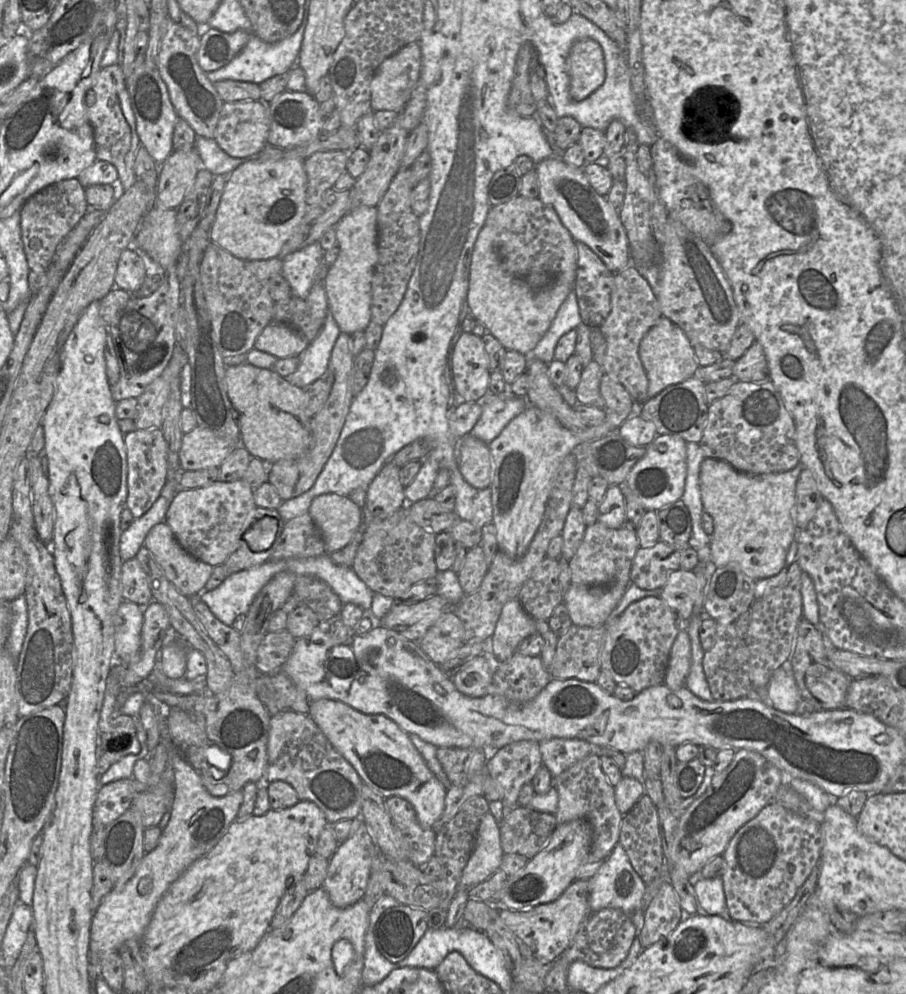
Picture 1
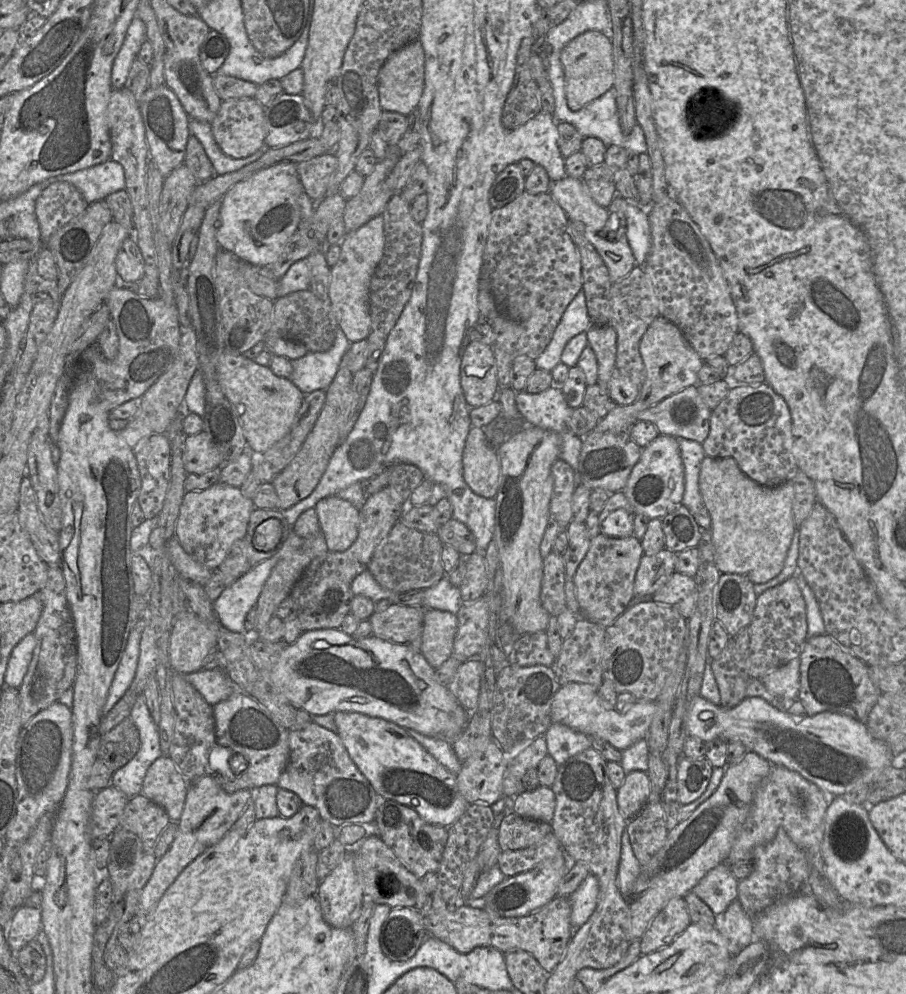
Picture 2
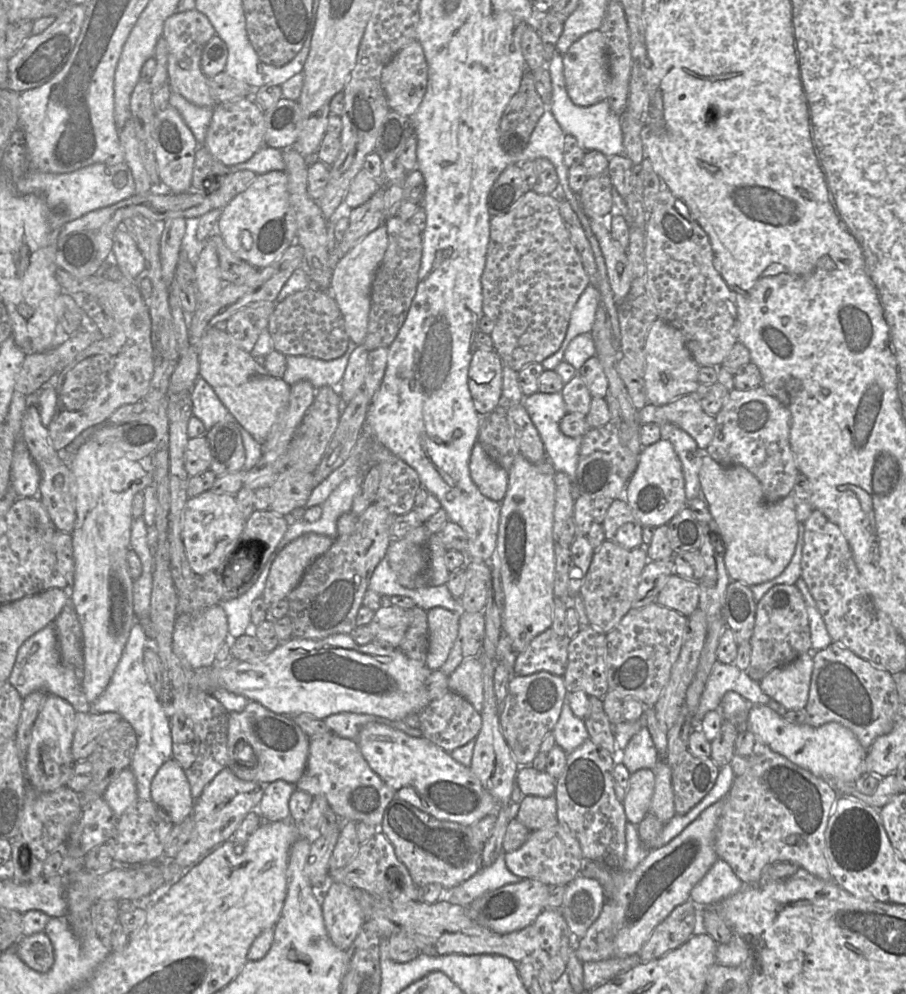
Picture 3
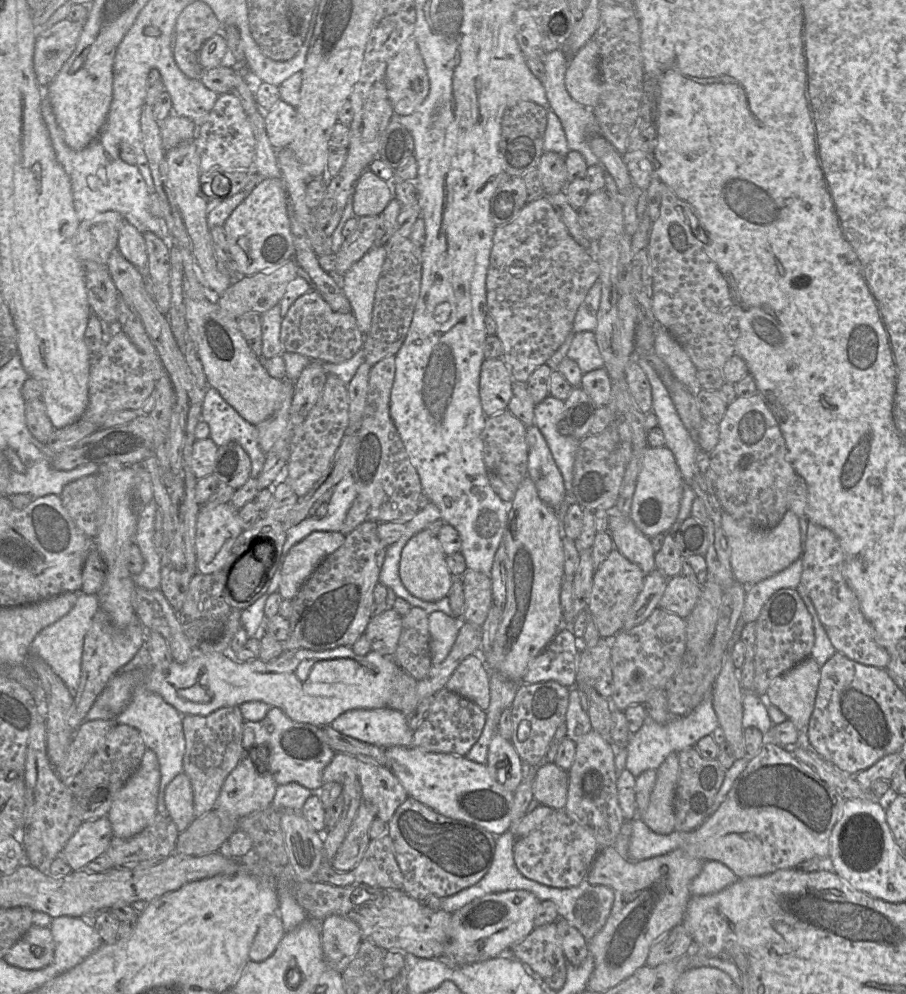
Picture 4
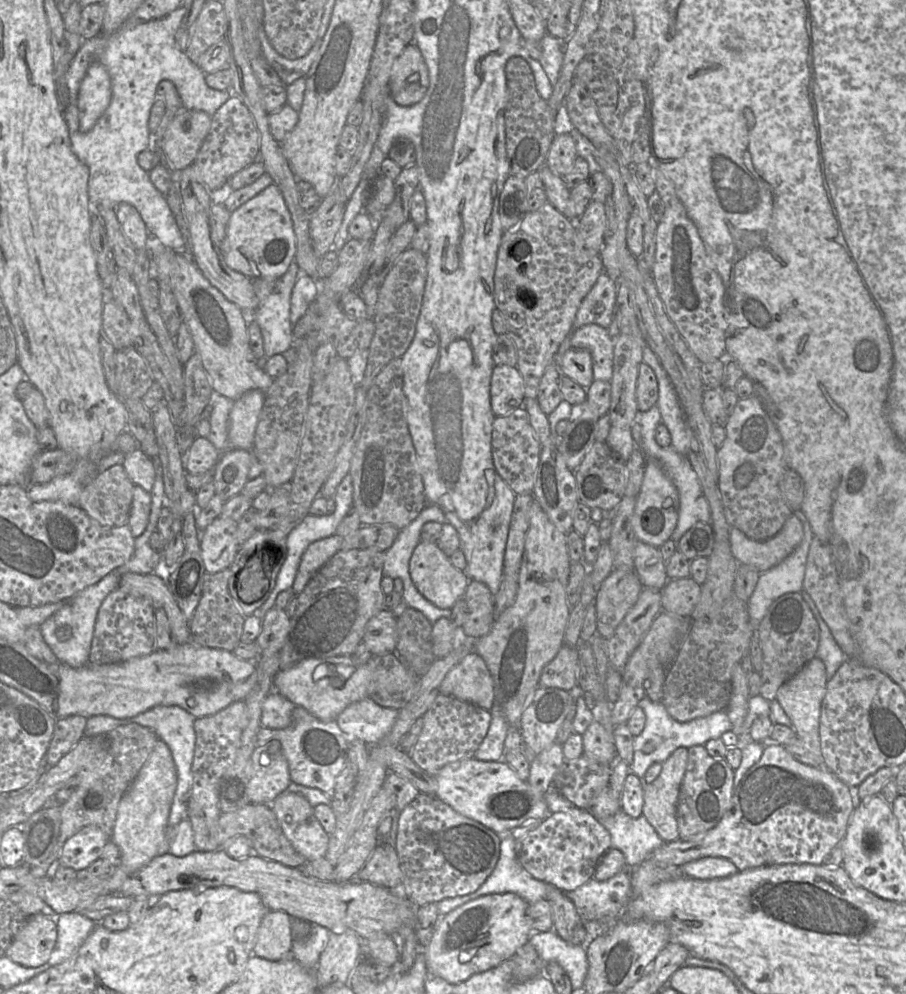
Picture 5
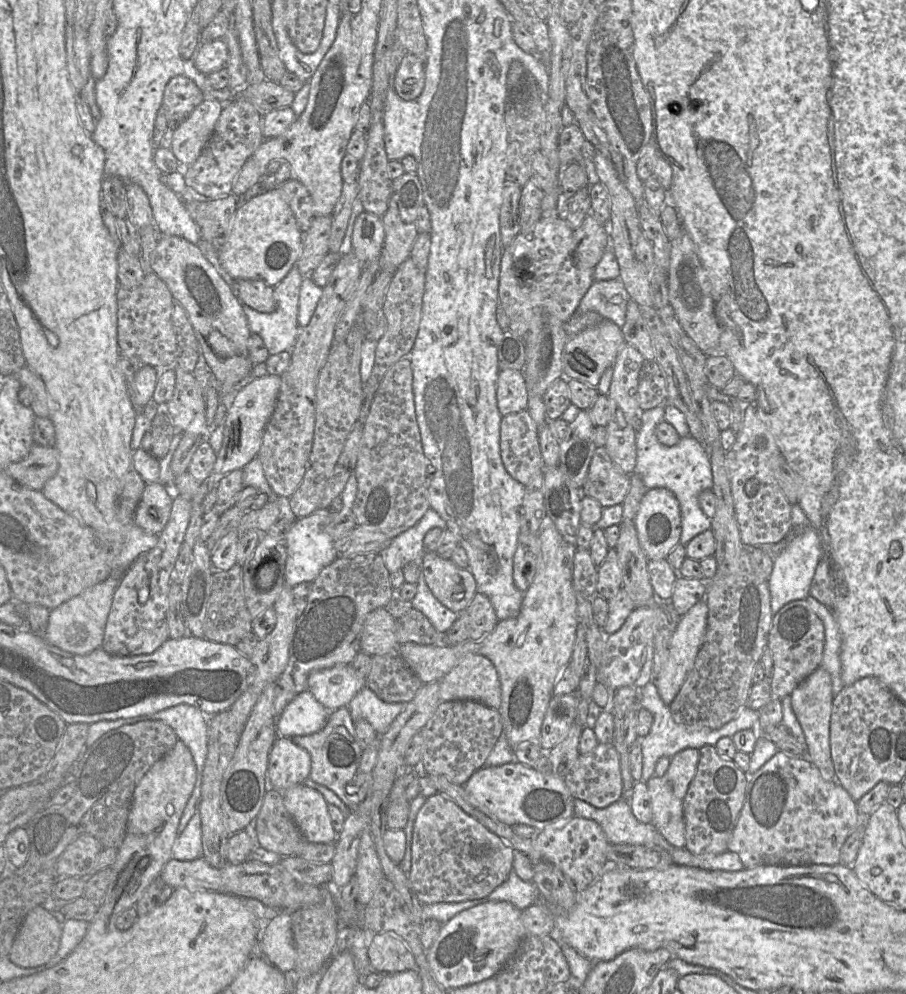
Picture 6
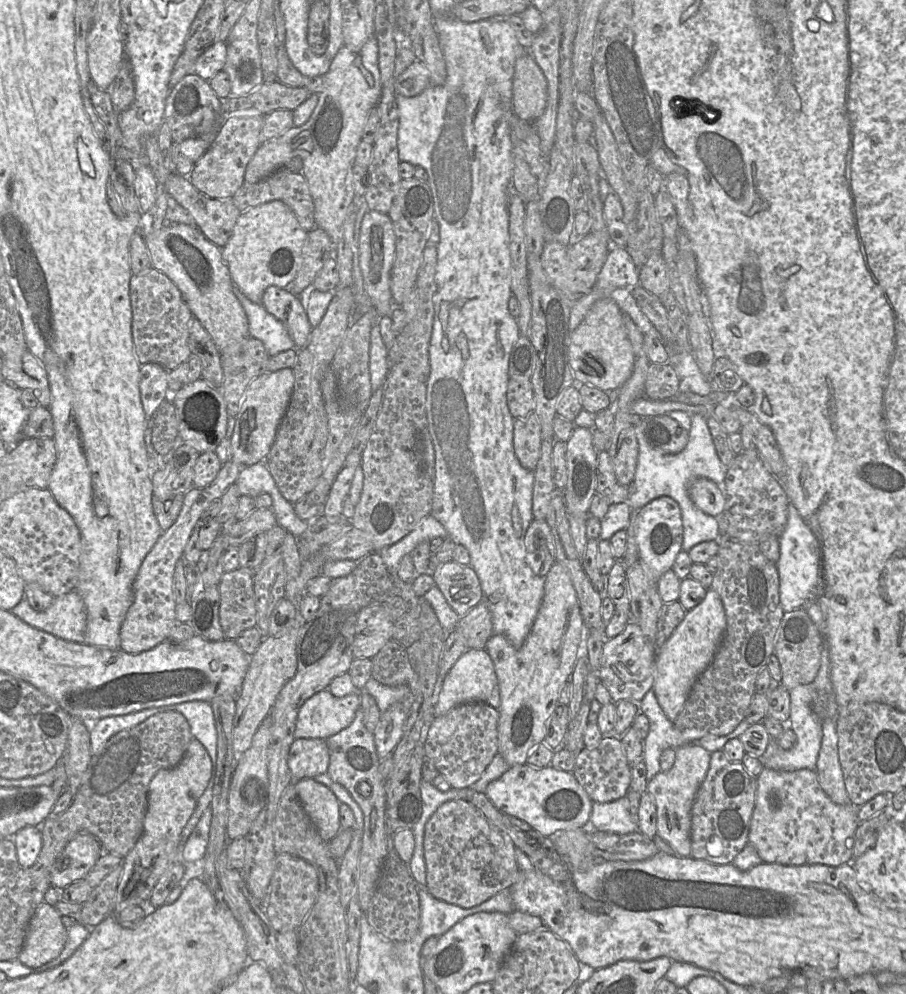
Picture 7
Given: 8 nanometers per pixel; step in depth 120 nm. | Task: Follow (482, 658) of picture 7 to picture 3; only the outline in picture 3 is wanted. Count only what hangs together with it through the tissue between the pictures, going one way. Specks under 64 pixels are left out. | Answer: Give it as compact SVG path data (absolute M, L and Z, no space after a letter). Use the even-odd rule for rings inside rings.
M479 656L466 658L449 676L449 689L466 698L476 711L481 712L484 705L483 666Z

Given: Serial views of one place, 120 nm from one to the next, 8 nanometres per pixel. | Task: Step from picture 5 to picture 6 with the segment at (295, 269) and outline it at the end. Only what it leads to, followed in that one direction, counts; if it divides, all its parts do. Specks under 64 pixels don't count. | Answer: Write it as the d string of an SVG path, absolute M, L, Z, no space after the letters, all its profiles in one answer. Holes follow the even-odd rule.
M297 264L294 265L287 276L274 287L276 309L271 313L261 313L247 305L243 305L250 331L258 334L263 339L270 355L292 351L297 342L300 333L300 326L298 325L299 298L304 278Z

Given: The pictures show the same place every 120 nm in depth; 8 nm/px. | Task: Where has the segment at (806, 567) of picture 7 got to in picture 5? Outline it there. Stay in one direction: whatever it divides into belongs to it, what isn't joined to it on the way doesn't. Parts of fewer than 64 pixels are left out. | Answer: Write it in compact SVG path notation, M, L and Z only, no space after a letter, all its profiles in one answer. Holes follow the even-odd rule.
M803 510L793 511L803 526L800 545L779 565L760 573L759 580L747 602L749 622L756 630L771 604L787 593L801 593L806 570L806 562L814 537L810 522Z

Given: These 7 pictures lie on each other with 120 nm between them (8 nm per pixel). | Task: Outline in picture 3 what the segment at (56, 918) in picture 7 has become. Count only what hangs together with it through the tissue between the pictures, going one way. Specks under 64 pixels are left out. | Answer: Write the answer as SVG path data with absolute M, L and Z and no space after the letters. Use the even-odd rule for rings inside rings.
M44 931L21 937L14 949L24 964L39 973L48 972L54 963L54 949Z

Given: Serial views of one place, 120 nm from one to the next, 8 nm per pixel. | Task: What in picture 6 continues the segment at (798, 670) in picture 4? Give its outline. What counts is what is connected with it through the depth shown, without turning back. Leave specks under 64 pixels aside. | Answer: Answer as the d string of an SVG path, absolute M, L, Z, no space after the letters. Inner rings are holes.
M823 667L817 668L790 694L790 698L793 712L805 736L806 757L818 768L825 780L835 781L835 770L829 741L834 698L829 673Z

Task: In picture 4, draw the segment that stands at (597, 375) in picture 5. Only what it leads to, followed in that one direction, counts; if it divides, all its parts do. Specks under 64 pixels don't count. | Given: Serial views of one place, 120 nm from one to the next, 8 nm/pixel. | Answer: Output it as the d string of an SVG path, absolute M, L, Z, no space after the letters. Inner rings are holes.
M591 331L576 333L572 339L567 357L576 361L583 374L604 368L604 360Z

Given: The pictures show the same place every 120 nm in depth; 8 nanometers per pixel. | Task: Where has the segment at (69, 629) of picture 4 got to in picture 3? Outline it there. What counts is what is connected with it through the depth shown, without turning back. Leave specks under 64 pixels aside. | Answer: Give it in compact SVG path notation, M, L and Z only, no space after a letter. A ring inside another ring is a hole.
M53 624L28 638L19 648L8 682L24 699L35 691L58 696L76 709L84 709L81 674L62 663L58 651L56 631Z

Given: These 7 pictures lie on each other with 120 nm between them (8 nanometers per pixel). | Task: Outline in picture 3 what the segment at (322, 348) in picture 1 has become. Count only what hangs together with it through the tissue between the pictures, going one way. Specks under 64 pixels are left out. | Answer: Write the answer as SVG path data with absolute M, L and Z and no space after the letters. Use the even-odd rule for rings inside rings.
M351 339L345 354L334 360L322 360L311 356L287 356L287 370L282 378L289 385L307 380L318 390L324 386L339 387L348 360L358 345Z

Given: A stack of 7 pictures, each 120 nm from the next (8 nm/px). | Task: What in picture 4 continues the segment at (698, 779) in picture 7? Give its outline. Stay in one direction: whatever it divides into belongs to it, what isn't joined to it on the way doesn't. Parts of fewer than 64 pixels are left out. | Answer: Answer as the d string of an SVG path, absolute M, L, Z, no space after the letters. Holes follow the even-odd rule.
M678 753L669 754L657 768L657 778L650 795L649 804L646 810L637 818L642 821L655 833L669 834L675 830L675 790L679 776Z

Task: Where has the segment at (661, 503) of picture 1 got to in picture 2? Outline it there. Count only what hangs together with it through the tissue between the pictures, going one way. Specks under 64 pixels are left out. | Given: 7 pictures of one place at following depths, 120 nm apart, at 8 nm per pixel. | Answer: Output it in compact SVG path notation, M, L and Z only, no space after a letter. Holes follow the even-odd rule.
M660 434L642 449L639 461L633 467L623 492L635 513L641 513L649 519L661 519L682 504L685 489L684 465L682 462L678 439L671 435Z

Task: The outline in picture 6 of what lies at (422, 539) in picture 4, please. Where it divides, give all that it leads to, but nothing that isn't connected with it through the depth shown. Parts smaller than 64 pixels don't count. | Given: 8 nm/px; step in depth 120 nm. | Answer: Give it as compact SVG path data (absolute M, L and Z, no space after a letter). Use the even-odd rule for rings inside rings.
M425 552L421 573L433 595L456 614L464 612L478 592L475 578L468 568L460 568L436 552Z

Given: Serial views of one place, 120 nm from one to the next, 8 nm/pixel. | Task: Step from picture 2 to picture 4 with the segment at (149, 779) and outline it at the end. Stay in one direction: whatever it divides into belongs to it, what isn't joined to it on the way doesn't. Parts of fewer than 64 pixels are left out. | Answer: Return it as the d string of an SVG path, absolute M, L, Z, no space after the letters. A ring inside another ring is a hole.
M183 771L173 778L164 792L168 817L183 832L194 819L194 795L191 782Z

